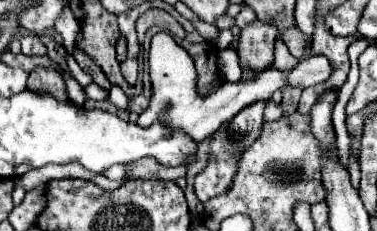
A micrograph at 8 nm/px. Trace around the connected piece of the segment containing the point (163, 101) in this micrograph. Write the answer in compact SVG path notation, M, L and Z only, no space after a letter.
M158 33L152 37L152 45L150 45L150 79L152 79L154 93L150 99L150 107L140 115L138 125L148 127L154 121L170 121L170 125L178 125L178 129L186 129L186 133L190 133L190 137L194 137L200 143L210 133L216 133L226 121L230 121L244 107L258 103L258 101L268 101L276 89L282 89L284 85L306 89L306 87L326 81L330 73L332 73L330 61L324 55L314 55L314 57L302 59L300 65L288 73L272 67L254 79L240 79L238 83L224 83L216 93L202 99L196 93L196 69L194 69L192 57L168 33Z

